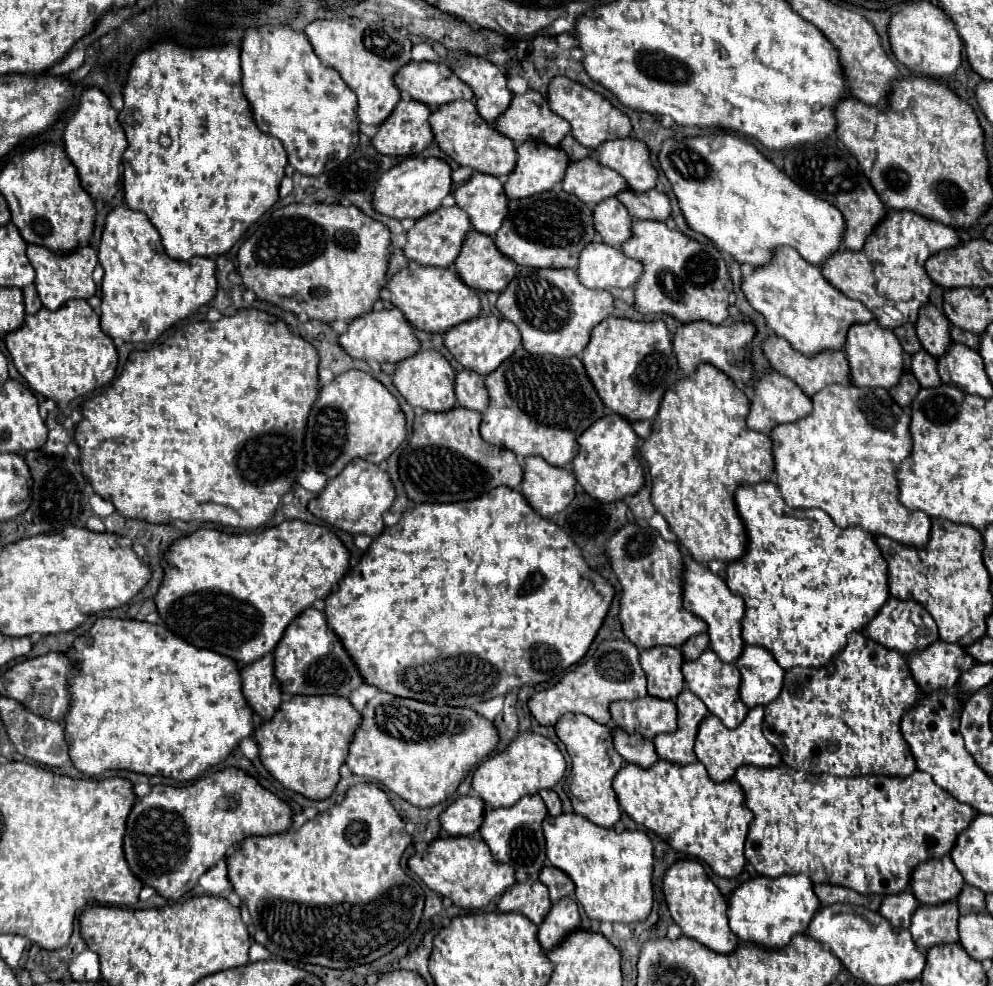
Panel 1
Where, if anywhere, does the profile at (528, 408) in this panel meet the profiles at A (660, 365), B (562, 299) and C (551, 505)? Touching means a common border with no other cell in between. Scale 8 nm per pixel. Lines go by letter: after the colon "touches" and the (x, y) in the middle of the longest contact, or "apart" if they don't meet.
A: touches (593, 383)
B: touches (548, 354)
C: touches (546, 461)

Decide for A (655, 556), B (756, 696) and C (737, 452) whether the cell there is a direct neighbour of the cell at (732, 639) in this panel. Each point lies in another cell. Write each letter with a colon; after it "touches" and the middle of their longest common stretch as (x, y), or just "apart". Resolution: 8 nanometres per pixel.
A: touches (683, 596)
B: touches (741, 654)
C: touches (697, 561)

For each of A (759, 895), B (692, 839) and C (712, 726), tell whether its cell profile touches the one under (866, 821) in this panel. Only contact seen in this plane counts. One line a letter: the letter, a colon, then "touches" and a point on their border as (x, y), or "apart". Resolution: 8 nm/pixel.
A: touches (790, 874)
B: touches (750, 821)
C: touches (755, 765)

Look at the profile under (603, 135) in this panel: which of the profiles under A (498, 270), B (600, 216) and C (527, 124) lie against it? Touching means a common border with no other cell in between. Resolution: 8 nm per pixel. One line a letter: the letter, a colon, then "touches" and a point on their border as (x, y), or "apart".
A: apart
B: apart
C: touches (558, 115)

